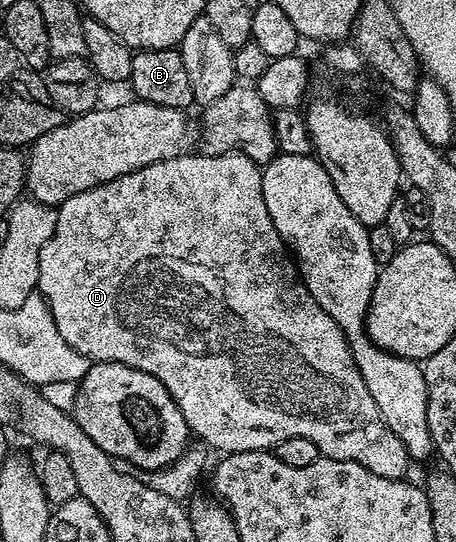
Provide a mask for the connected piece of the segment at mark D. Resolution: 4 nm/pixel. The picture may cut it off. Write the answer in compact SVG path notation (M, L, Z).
M239 153L179 155L70 197L70 201L60 204L54 237L46 241L38 257L38 292L47 303L58 333L67 345L92 361L125 363L134 369L142 369L142 373L150 373L150 377L158 377L158 381L166 385L170 397L174 397L178 409L182 409L189 432L219 453L266 451L276 448L286 441L286 437L306 437L318 445L325 459L354 461L370 469L370 473L378 473L378 477L387 479L407 476L410 460L406 447L382 421L378 405L374 405L374 397L370 397L370 389L366 389L366 381L362 381L362 373L358 373L358 365L354 365L342 329L338 329L334 317L310 297L293 256L285 247L278 229L274 229L270 213L266 213L266 197L262 197L262 167L250 157Z

